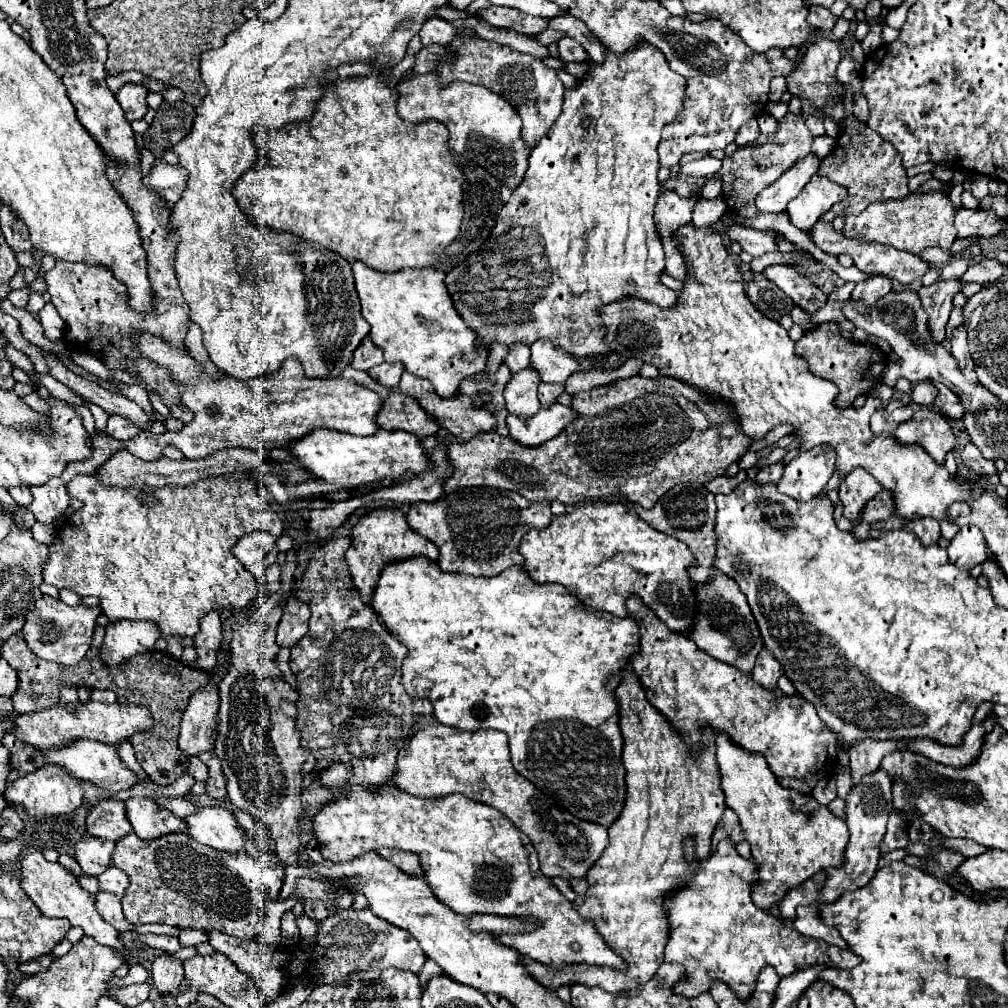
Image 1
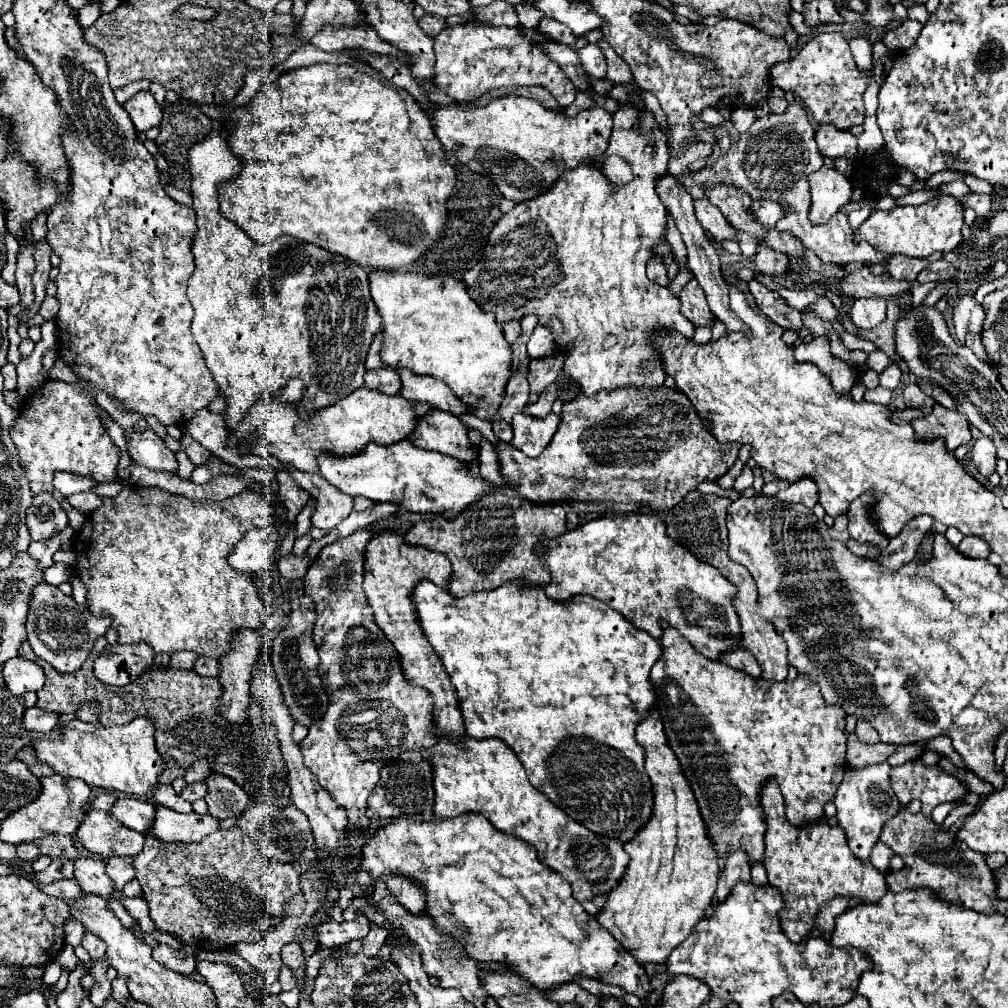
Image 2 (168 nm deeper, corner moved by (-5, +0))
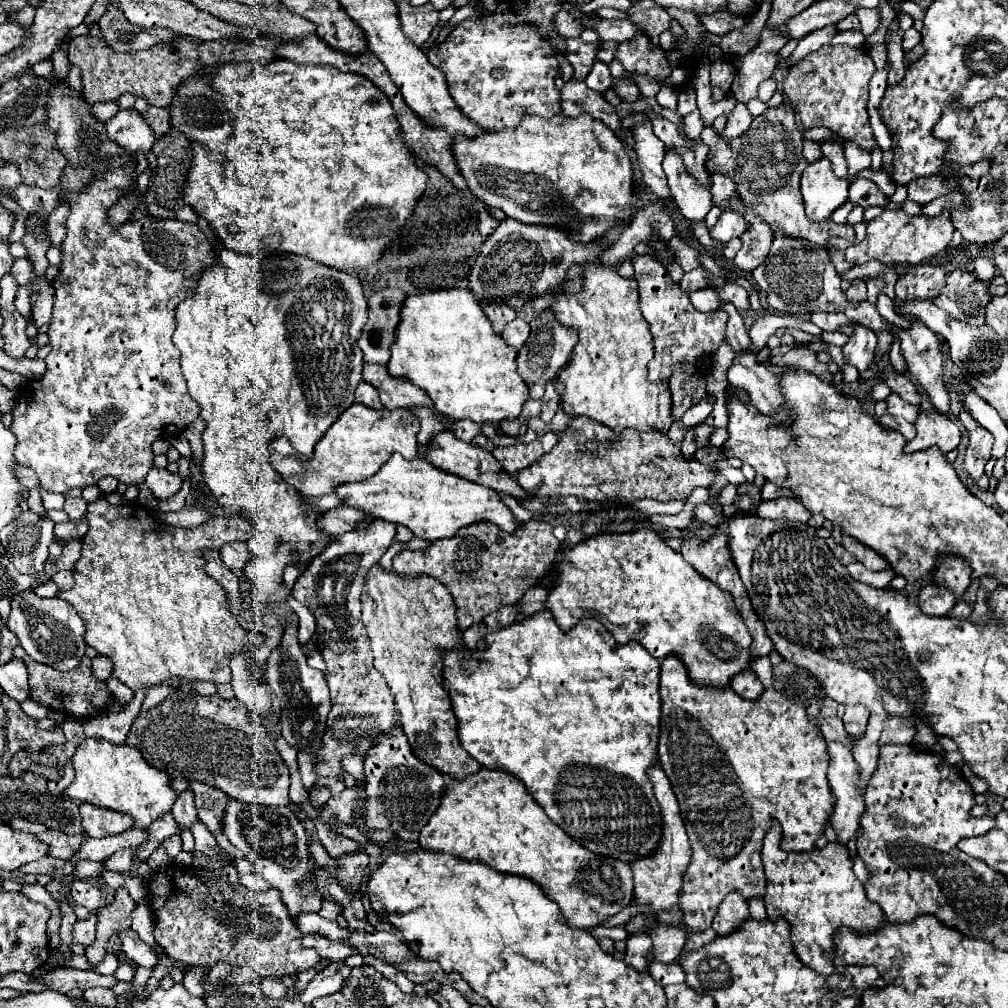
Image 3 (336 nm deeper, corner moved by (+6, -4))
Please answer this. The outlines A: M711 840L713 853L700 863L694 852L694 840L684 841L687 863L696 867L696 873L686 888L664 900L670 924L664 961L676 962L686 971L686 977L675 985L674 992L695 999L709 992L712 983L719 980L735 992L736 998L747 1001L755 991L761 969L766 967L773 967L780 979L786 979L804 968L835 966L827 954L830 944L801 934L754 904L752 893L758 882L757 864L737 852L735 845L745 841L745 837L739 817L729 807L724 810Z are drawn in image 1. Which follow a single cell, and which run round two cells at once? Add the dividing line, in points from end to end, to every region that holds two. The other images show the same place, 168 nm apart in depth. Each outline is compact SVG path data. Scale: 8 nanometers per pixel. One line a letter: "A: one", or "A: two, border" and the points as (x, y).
A: two, border (734, 846), (727, 838), (724, 838), (715, 846), (713, 852)

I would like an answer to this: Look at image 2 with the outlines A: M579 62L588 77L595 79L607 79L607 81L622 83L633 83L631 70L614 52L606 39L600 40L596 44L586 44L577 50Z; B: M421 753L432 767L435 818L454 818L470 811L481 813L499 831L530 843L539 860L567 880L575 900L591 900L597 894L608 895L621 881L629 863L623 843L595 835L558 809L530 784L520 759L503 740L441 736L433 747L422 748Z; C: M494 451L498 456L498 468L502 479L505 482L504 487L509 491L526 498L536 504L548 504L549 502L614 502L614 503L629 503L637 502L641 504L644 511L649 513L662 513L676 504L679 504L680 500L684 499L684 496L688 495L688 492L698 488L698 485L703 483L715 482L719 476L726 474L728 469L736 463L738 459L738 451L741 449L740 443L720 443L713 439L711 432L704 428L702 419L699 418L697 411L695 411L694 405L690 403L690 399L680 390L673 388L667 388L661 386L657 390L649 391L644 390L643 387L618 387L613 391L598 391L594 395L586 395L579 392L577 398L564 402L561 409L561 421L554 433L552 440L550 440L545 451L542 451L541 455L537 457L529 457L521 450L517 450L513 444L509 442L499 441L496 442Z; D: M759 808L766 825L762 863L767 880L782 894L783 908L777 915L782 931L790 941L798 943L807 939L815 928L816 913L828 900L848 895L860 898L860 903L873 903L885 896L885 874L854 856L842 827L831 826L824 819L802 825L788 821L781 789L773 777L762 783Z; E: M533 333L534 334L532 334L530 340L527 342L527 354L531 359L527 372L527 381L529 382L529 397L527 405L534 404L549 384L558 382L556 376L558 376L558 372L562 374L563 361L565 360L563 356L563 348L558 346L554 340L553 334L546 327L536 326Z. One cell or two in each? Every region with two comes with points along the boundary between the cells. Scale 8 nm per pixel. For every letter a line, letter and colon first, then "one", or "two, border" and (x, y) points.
A: two, border (596, 44), (605, 57), (605, 78)
B: one
C: one
D: one
E: two, border (558, 346), (553, 356), (531, 359)

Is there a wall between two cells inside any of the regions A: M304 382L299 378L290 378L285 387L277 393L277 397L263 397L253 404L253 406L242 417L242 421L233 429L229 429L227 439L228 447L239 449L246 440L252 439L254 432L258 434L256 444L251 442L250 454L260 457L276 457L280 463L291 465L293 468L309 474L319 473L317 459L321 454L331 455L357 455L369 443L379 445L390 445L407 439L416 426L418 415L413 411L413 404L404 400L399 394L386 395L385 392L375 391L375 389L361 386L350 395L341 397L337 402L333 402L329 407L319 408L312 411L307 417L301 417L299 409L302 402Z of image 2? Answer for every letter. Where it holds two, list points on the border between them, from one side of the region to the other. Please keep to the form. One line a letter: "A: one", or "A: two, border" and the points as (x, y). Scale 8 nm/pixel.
A: one

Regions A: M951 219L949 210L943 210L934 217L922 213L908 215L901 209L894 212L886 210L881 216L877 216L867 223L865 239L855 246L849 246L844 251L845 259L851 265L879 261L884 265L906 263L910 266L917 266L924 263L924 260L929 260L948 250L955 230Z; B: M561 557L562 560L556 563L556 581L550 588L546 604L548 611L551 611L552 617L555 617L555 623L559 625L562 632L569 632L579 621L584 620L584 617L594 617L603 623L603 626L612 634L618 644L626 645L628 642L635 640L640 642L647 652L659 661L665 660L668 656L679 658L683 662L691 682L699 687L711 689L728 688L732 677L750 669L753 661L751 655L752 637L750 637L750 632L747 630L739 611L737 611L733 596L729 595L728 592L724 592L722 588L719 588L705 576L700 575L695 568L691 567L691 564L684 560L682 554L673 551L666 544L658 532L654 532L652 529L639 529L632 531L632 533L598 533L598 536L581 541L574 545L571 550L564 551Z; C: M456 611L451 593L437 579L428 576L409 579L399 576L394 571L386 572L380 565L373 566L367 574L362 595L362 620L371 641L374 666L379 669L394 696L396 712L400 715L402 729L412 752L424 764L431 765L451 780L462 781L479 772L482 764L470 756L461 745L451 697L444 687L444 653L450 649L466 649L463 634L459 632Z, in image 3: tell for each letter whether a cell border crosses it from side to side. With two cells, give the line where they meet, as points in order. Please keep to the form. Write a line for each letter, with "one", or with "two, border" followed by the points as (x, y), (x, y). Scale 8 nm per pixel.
A: one
B: one
C: one

